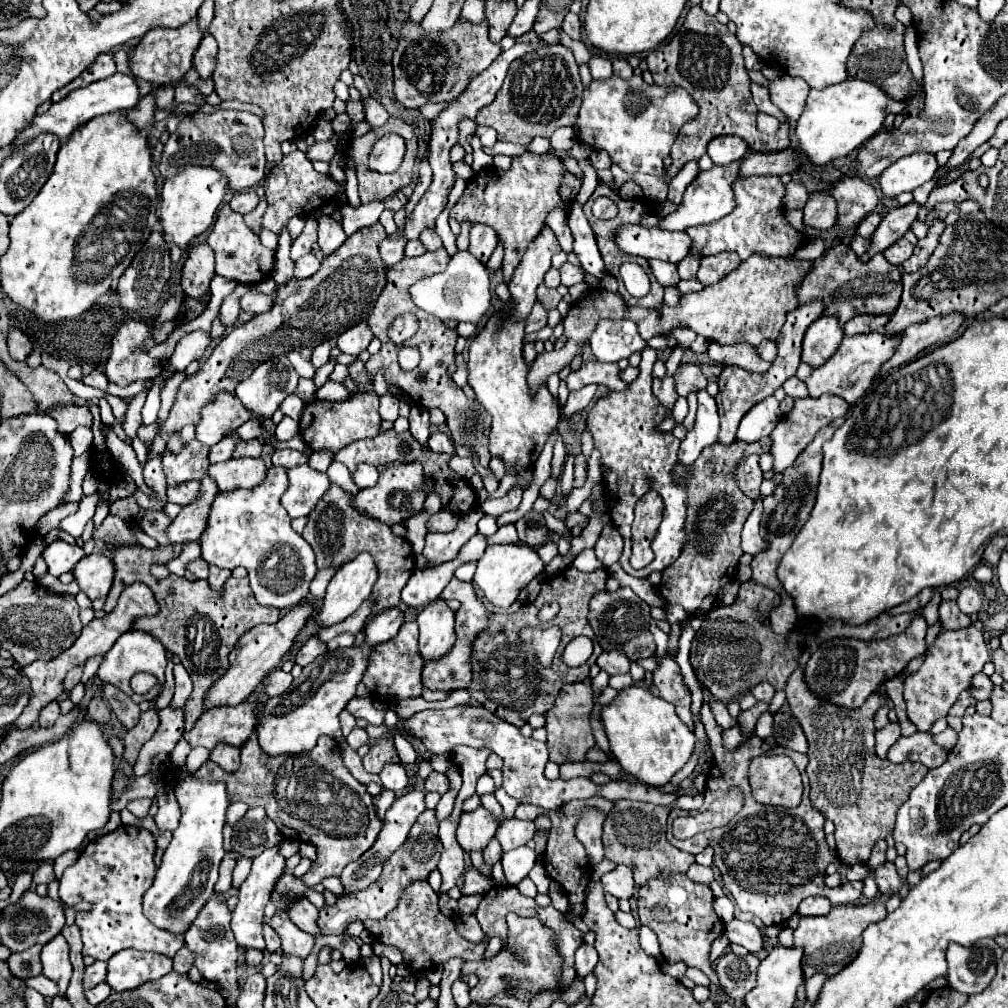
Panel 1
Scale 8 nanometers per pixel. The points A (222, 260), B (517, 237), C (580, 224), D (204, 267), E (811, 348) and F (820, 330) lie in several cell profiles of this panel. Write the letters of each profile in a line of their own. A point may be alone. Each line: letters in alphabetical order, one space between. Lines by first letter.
A
B
C
D
E F

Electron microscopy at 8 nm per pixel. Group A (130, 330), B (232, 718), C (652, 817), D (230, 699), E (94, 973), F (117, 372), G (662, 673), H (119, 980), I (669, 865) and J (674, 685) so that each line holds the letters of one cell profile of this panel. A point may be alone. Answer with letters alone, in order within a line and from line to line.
A F
B
C I
D
E
G J
H

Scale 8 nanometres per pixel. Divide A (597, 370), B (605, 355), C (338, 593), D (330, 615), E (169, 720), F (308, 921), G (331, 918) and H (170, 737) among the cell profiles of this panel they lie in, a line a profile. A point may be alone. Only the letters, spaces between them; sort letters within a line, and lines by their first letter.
A
B
C D
E H
F
G

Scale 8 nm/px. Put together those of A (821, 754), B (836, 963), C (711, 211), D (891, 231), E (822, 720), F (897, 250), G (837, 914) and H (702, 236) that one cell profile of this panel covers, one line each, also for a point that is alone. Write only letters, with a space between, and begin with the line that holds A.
A E
B G
C
D
F
H

